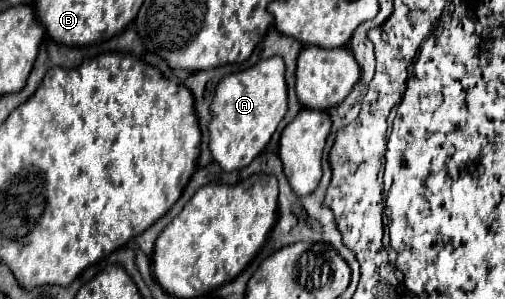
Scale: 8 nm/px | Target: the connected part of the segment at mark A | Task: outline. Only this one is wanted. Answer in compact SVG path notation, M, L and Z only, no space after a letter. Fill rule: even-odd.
M270 57L246 71L226 75L210 105L210 153L224 171L236 171L252 163L252 159L268 145L272 133L286 113L288 93L284 81L282 57Z

